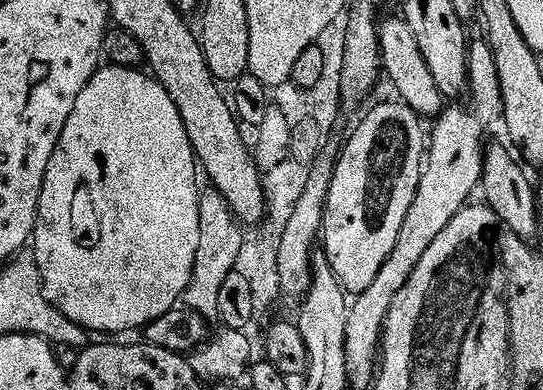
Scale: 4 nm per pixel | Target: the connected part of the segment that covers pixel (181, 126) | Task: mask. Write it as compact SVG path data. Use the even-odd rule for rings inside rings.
M107 63L91 76L85 91L77 95L77 103L73 103L73 115L69 115L65 123L65 131L61 131L61 139L49 159L49 167L45 171L45 179L39 196L33 234L33 246L35 245L33 256L41 271L43 294L53 307L60 309L65 316L73 319L73 323L77 323L91 335L131 333L134 329L143 331L147 325L176 308L184 300L184 293L190 285L194 263L197 260L201 220L198 214L201 173L197 168L197 158L189 143L185 123L181 123L177 103L173 103L169 91L165 91L165 87L161 87L161 83L156 81L154 76L144 73L139 69L126 69L120 65Z

